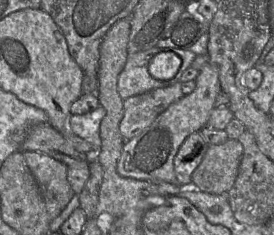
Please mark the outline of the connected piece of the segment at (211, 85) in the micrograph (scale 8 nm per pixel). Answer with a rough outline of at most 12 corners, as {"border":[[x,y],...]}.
{"border":[[206,63],[195,90],[126,140],[118,173],[180,185],[173,160],[206,127],[221,90]]}

